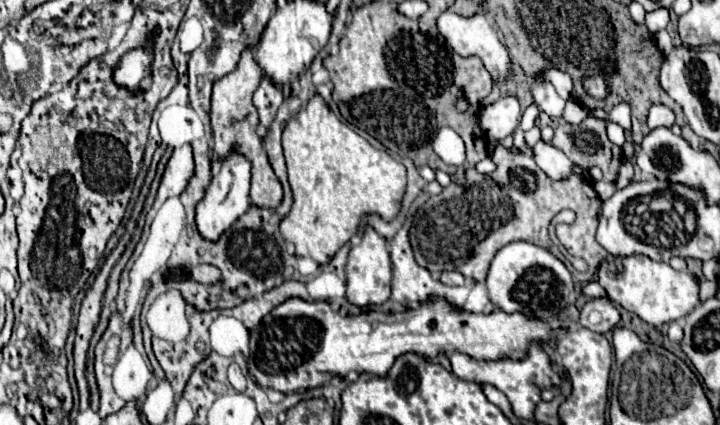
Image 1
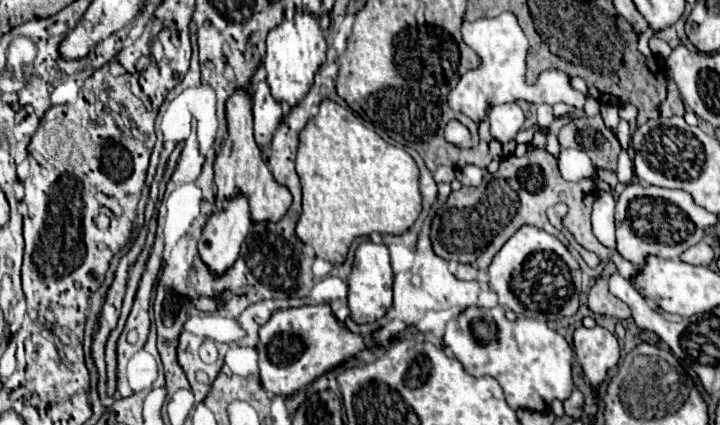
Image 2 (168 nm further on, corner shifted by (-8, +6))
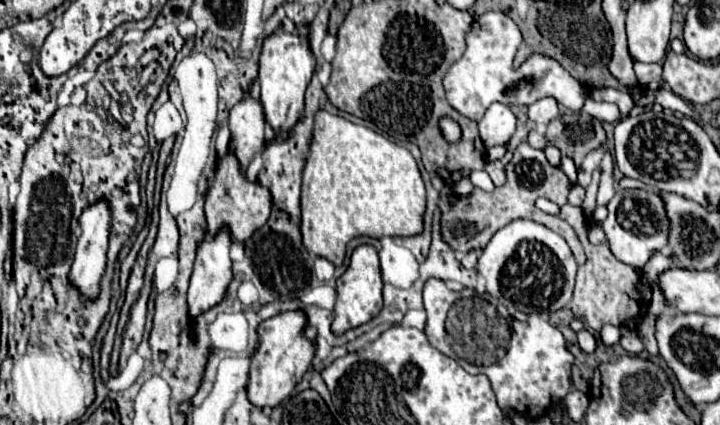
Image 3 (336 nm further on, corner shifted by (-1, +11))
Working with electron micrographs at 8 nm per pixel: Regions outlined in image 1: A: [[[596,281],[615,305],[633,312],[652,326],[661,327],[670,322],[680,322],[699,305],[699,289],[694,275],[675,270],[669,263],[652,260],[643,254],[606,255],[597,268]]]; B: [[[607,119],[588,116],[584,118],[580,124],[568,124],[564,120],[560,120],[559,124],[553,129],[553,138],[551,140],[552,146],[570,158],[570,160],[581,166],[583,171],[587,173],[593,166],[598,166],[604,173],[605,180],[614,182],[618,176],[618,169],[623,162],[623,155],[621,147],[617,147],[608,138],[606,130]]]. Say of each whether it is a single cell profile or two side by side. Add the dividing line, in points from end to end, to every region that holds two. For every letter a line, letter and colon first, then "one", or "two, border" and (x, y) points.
A: one
B: one

